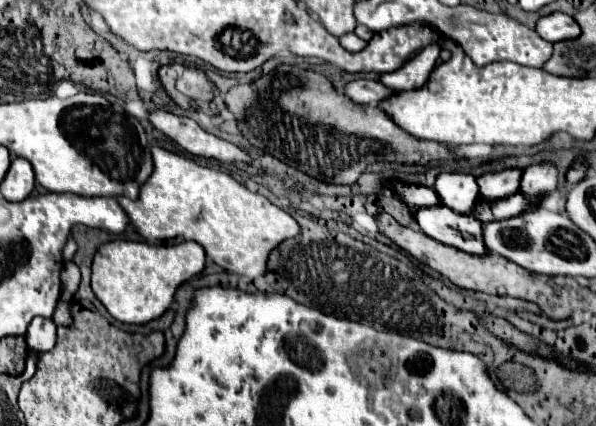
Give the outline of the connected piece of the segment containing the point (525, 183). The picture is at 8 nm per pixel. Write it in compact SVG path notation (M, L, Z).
M538 163L524 169L520 191L526 195L542 195L546 199L550 193L558 189L558 169L554 163Z

